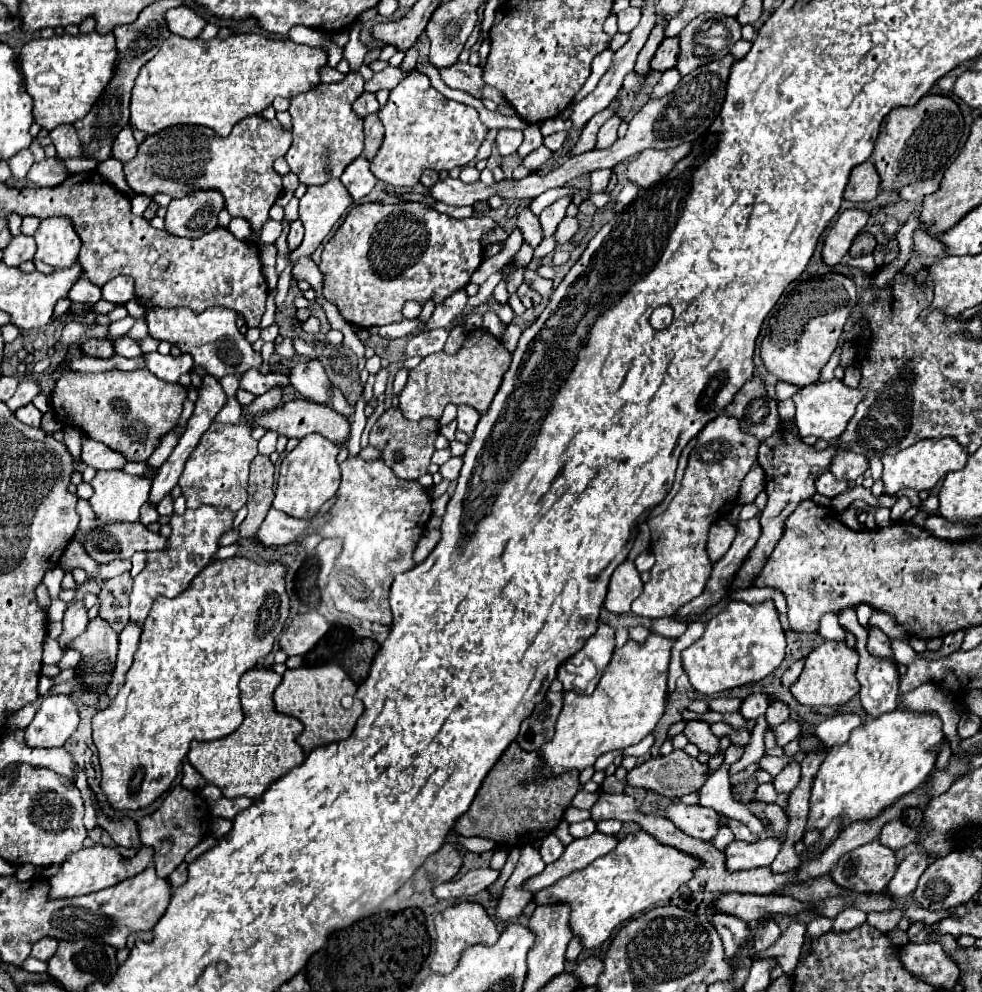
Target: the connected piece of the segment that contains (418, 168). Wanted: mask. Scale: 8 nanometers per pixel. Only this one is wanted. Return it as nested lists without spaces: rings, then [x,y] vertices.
[[[412,71],[390,91],[388,103],[378,111],[378,117],[386,133],[370,169],[380,181],[394,187],[412,187],[418,183],[422,169],[450,171],[474,161],[488,133],[474,107],[446,99],[420,71]]]

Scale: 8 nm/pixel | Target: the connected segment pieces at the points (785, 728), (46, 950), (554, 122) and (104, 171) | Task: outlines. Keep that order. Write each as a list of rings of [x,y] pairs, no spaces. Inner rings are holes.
[[[788,719],[784,723],[780,723],[776,729],[774,729],[774,735],[776,735],[776,741],[778,741],[778,747],[784,747],[788,741],[796,739],[802,731],[802,723],[796,721],[796,719]]]
[[[46,937],[46,939],[40,939],[38,943],[34,943],[32,947],[32,957],[40,959],[40,961],[48,961],[50,955],[56,953],[56,947],[58,947],[58,941]]]
[[[561,117],[548,119],[540,126],[540,131],[544,137],[556,133],[558,131],[570,130],[572,127],[572,121],[564,121]]]
[[[110,158],[102,163],[99,163],[96,171],[102,175],[106,181],[114,185],[118,191],[122,191],[124,195],[128,195],[130,199],[136,197],[136,193],[126,185],[126,180],[123,175],[123,164],[114,158]]]

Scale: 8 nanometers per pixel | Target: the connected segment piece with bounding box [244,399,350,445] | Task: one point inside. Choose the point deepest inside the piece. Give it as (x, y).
(296, 419)

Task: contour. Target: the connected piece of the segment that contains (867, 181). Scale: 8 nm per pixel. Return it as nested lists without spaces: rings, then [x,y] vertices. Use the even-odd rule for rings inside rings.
[[[872,161],[856,165],[850,173],[850,181],[844,189],[844,199],[848,201],[872,201],[880,189],[880,177]]]

